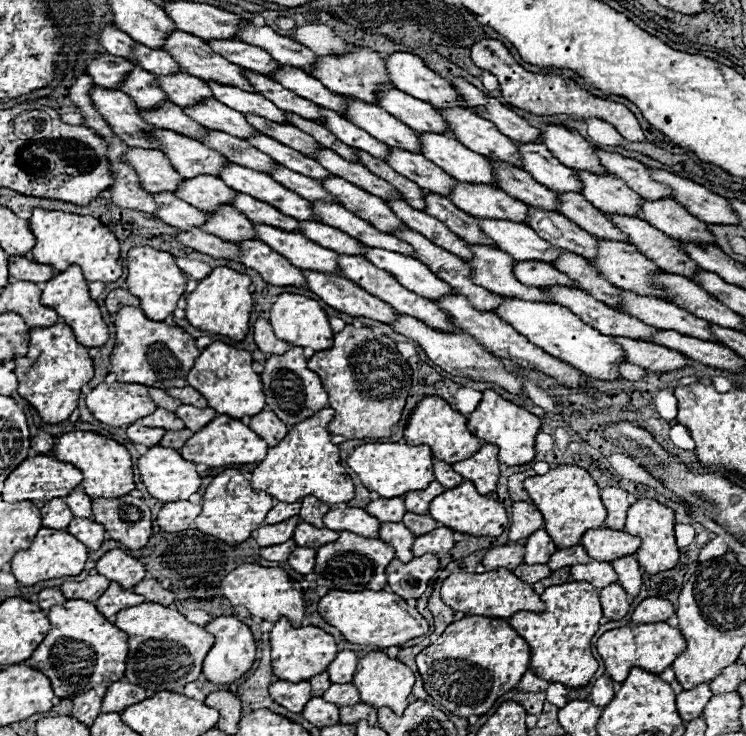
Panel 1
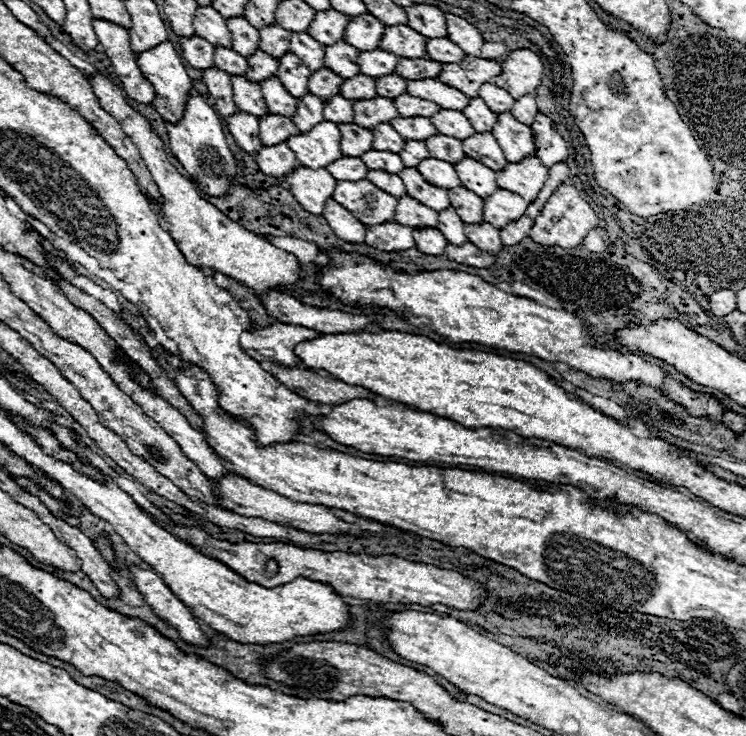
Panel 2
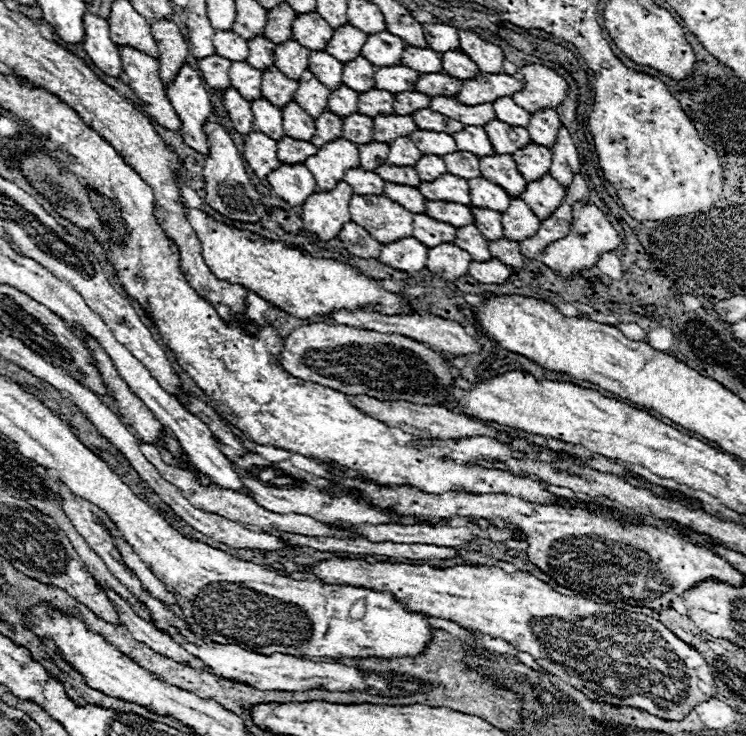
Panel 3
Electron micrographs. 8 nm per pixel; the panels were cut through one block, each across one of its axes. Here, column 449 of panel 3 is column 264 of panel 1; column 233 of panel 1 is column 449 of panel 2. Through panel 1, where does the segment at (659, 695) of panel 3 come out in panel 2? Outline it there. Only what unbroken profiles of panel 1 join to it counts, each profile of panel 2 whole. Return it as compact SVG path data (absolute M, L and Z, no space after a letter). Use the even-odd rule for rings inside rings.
M174 524L168 528L178 536L180 540L194 546L198 552L212 556L228 568L232 568L236 574L244 576L246 580L252 580L256 584L262 584L266 588L280 586L284 582L290 582L294 578L308 578L314 582L328 584L336 588L336 592L360 600L372 600L372 602L394 602L394 604L448 604L458 610L474 610L478 606L478 600L484 596L484 590L474 584L472 580L464 578L458 572L442 570L430 564L412 564L402 558L394 556L366 556L366 554L350 554L350 552L322 552L322 550L304 550L292 544L276 542L276 544L254 544L254 542L240 542L232 544L228 540L216 540L208 536L200 528Z

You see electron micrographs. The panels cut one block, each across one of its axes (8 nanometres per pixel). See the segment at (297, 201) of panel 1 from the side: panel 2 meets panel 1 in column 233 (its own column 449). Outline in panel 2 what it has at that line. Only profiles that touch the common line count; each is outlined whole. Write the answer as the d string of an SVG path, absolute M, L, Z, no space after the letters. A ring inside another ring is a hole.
M426 158L420 162L420 174L424 176L424 180L428 180L430 184L436 184L438 188L456 188L460 186L460 178L456 176L456 170L450 162L444 160L436 160L436 158Z

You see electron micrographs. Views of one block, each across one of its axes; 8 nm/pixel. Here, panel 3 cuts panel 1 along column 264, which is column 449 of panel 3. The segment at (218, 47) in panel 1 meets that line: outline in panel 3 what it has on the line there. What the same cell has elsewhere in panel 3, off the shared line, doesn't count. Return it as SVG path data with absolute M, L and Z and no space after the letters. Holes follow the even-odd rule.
M460 50L442 54L442 68L446 74L450 74L452 78L458 78L458 80L472 80L480 72L478 66L470 60L470 56L466 56Z

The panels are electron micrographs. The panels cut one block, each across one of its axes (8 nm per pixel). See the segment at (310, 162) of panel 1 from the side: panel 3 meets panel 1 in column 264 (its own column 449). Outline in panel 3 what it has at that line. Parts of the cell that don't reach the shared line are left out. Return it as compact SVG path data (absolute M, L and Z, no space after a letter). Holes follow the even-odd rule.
M416 130L414 134L408 136L416 148L420 148L420 152L432 152L434 156L446 156L456 152L456 142L452 140L452 136L444 134L444 132L422 132Z

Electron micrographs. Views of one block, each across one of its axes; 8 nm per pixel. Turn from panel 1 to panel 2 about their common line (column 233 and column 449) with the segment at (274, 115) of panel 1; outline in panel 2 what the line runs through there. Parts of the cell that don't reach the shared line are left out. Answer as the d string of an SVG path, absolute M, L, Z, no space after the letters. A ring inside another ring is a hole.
M428 78L428 80L406 80L406 90L412 96L430 100L434 104L438 104L440 108L454 108L454 110L464 110L470 102L468 96L460 94L456 88L450 88L446 84L442 84L436 78Z

